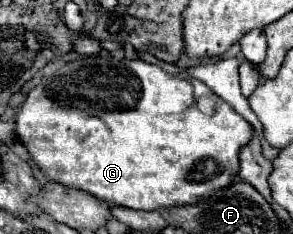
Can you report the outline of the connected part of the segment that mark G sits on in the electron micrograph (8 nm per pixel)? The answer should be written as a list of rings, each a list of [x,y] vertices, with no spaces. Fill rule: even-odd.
[[[94,54],[82,60],[76,60],[68,64],[72,70],[64,76],[52,76],[52,80],[42,80],[36,88],[30,90],[28,98],[20,106],[18,112],[18,122],[16,122],[16,134],[20,142],[26,146],[30,158],[36,162],[40,170],[46,172],[48,180],[66,184],[70,188],[84,190],[100,200],[106,200],[110,204],[126,206],[126,208],[136,208],[136,210],[154,210],[154,208],[168,208],[168,206],[186,206],[186,204],[196,204],[200,198],[206,198],[214,194],[220,188],[226,188],[232,184],[234,176],[240,172],[240,160],[238,154],[240,150],[250,142],[252,138],[252,126],[234,112],[234,108],[216,96],[206,84],[200,80],[192,80],[188,76],[172,76],[164,72],[162,68],[142,62],[142,60],[128,60],[128,58],[114,58],[108,54]]]

